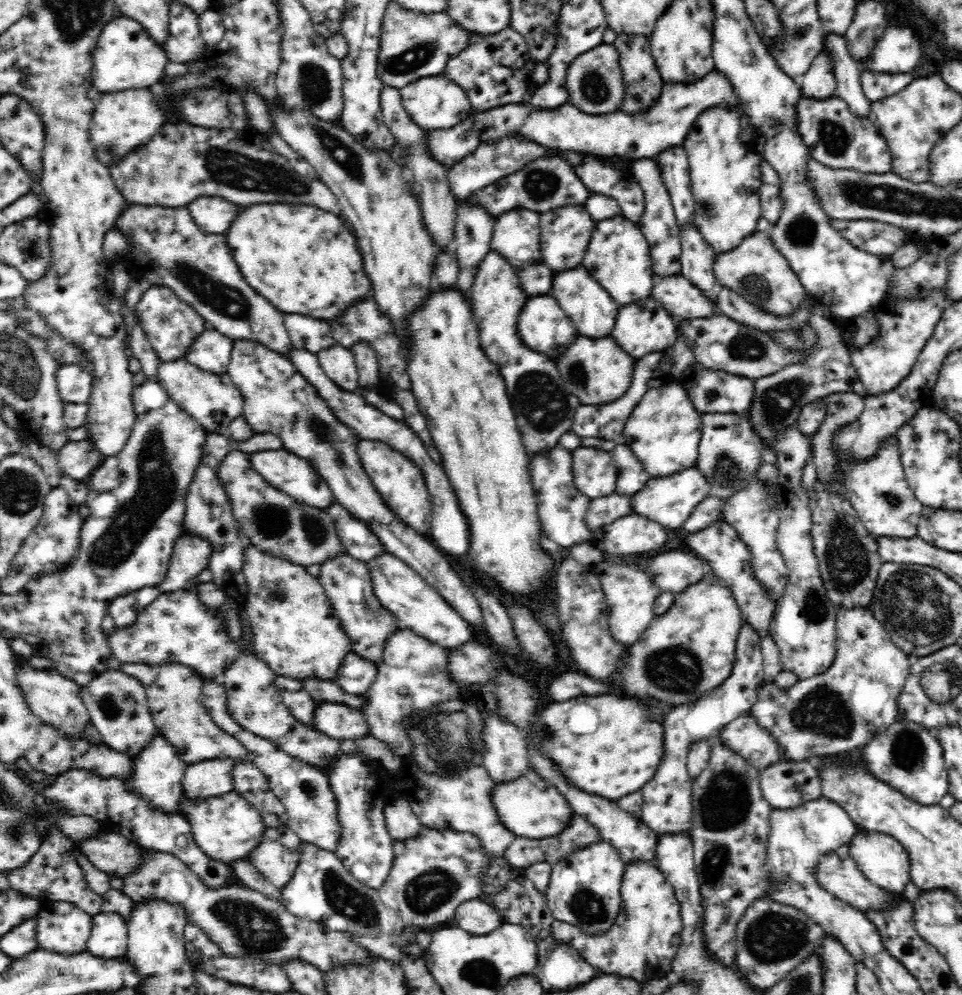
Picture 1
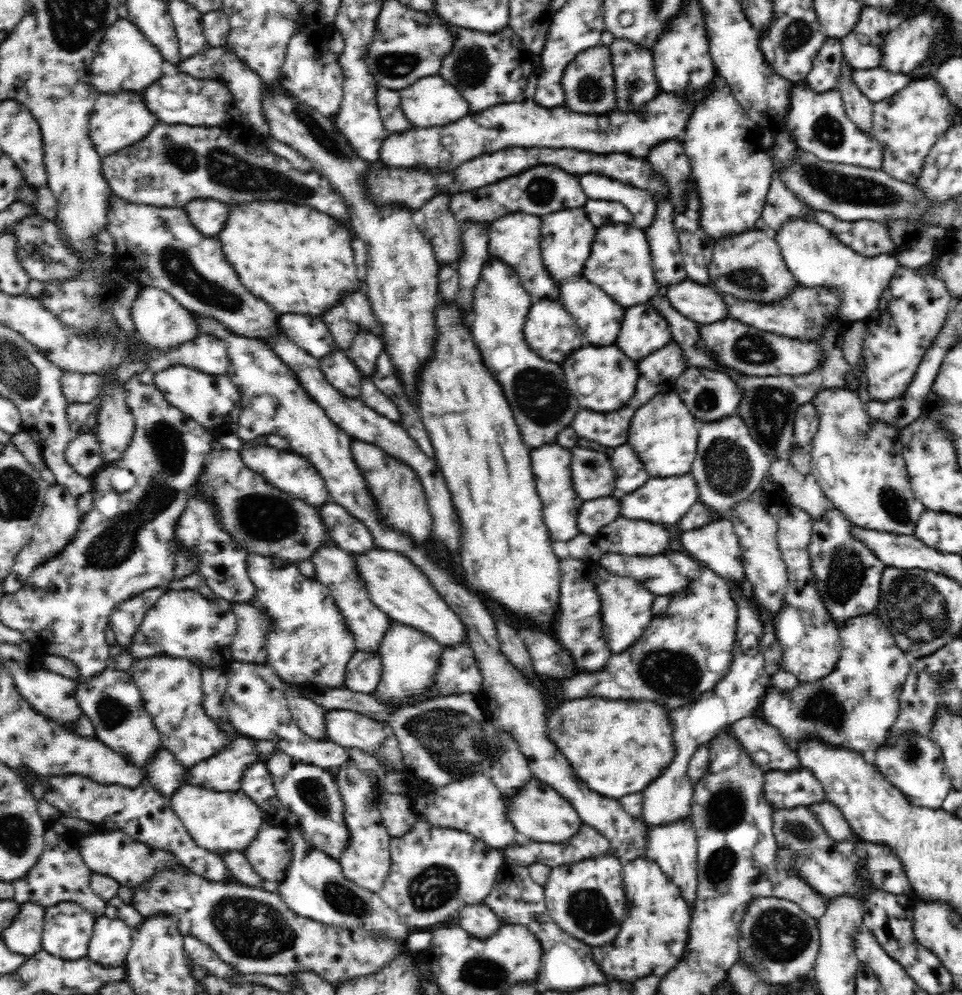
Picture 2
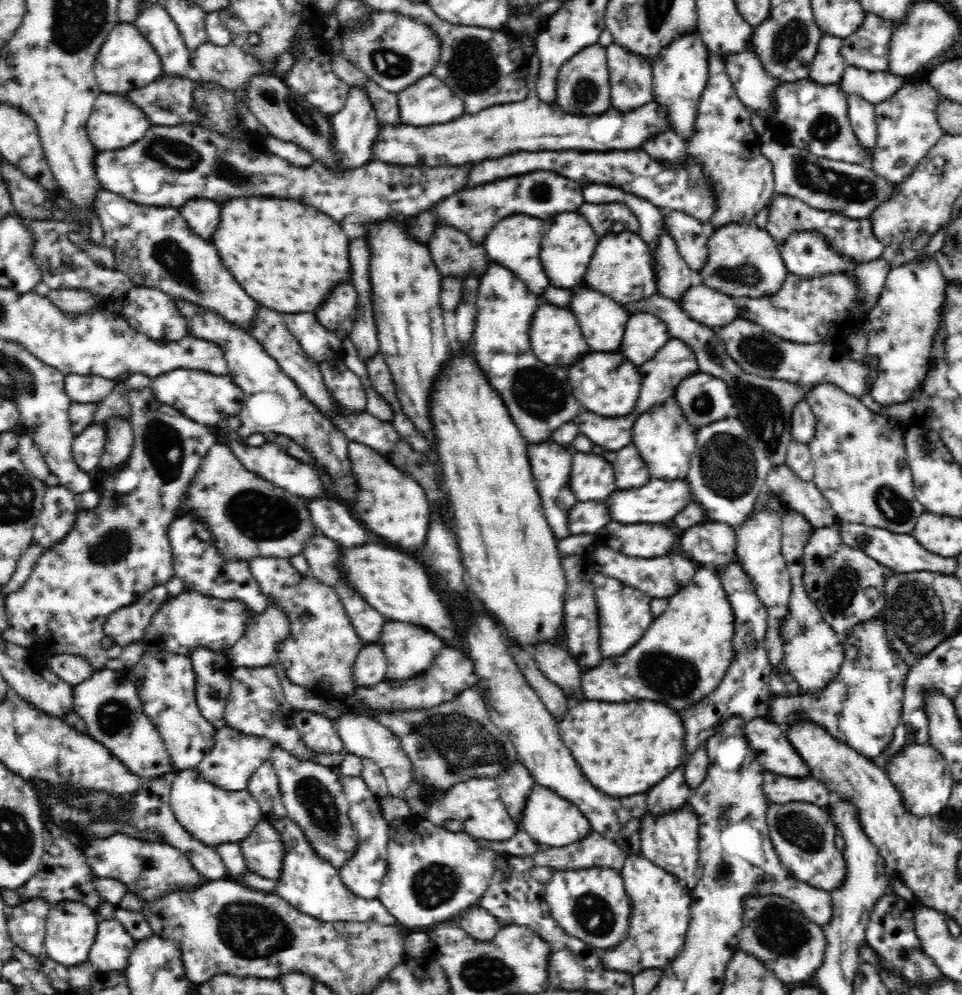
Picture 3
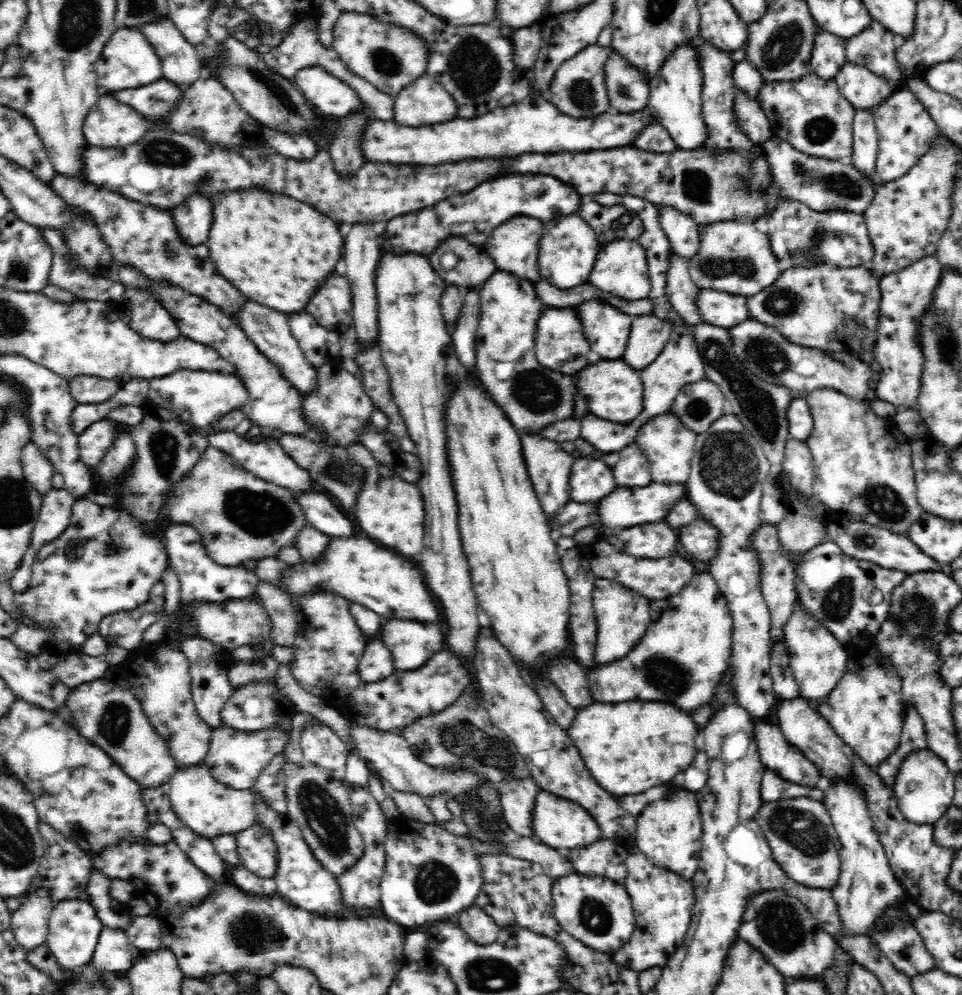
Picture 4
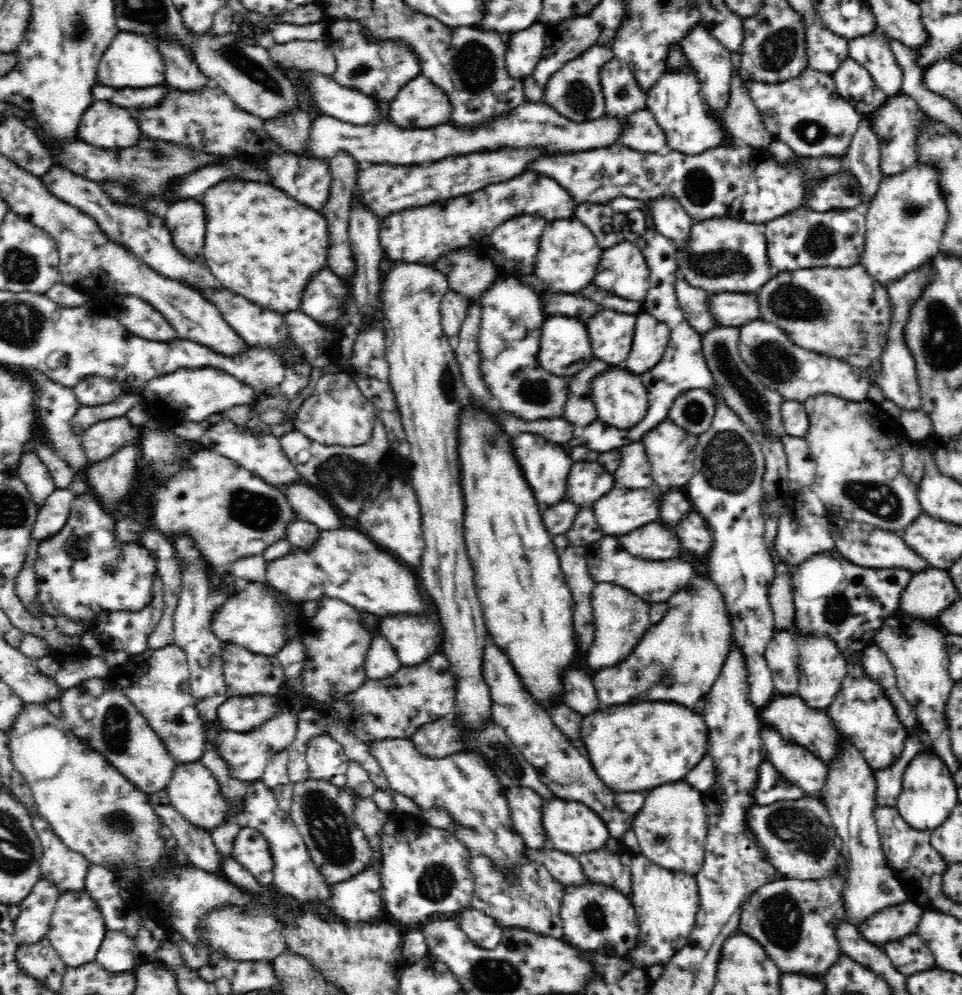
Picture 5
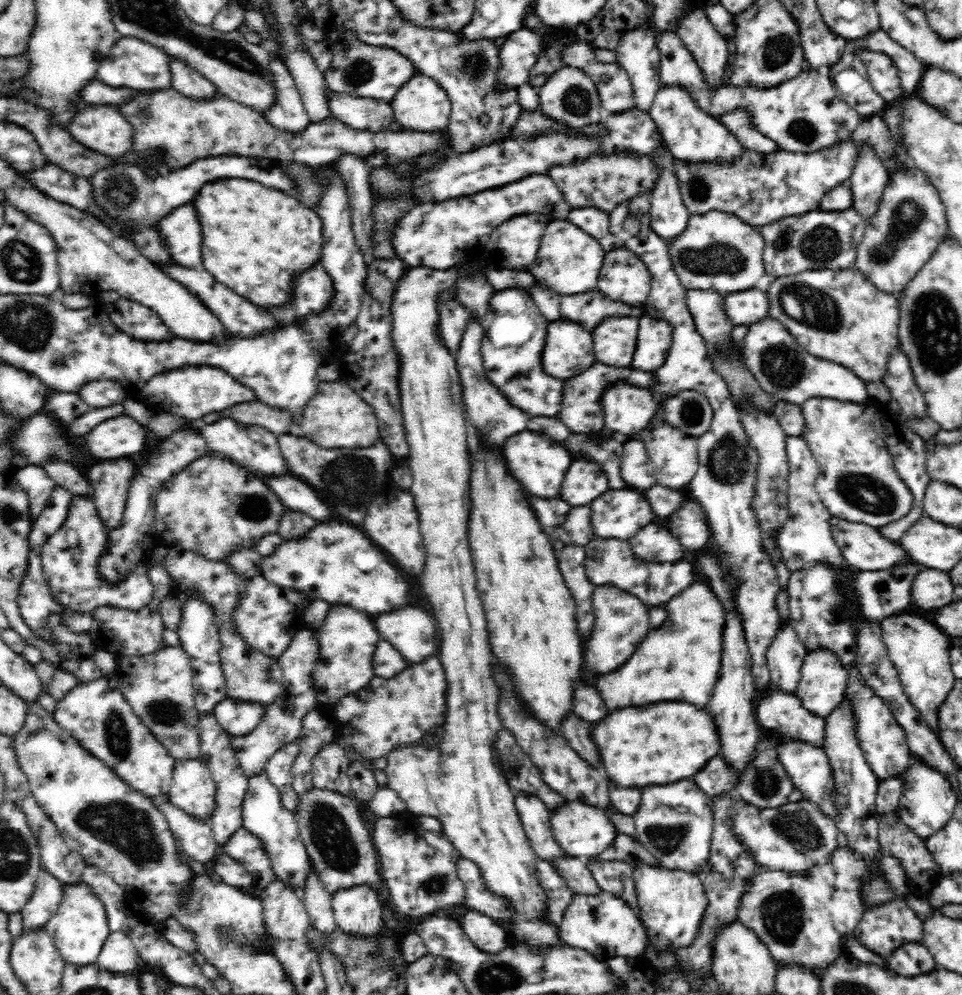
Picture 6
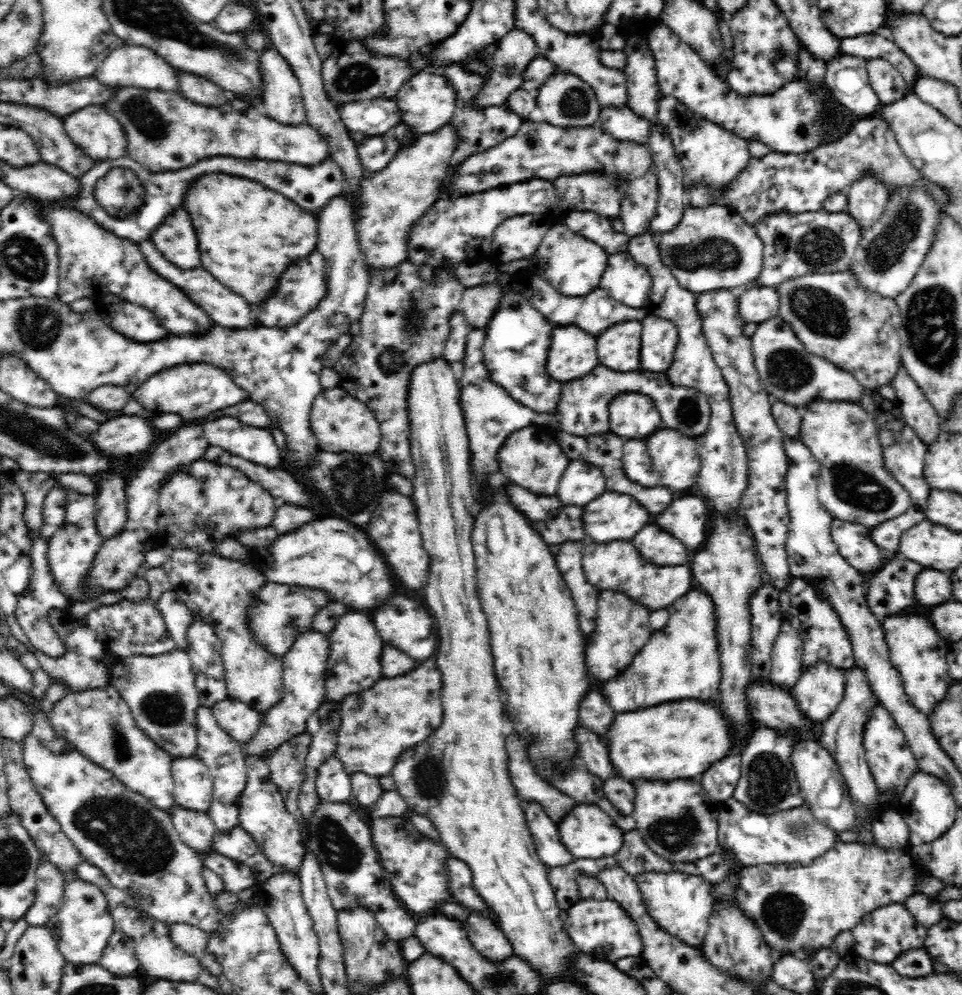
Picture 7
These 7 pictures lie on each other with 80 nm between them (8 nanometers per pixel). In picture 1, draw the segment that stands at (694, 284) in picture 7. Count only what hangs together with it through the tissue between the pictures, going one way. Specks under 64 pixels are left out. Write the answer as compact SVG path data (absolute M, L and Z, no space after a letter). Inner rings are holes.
M762 231L746 236L736 248L716 253L712 271L718 286L738 293L748 302L772 314L790 314L807 292L788 261L774 246L771 237Z

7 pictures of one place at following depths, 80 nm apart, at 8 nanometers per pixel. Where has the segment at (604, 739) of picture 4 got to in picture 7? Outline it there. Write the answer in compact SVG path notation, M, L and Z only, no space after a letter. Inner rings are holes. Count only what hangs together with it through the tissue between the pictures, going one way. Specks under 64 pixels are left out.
M680 700L680 702L660 704L656 708L646 708L640 712L618 714L605 736L606 738L602 739L608 740L607 748L610 751L610 760L616 768L616 772L626 780L694 778L696 774L704 774L720 758L726 758L734 746L730 726L724 720L722 712L712 702L698 702L698 700Z

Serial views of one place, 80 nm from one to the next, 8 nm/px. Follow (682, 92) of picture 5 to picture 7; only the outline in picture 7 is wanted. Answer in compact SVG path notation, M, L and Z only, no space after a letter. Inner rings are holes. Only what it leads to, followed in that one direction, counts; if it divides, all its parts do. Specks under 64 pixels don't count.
M661 97L659 100L659 109L655 114L654 121L664 125L669 130L676 154L680 159L680 164L683 168L683 182L684 192L690 187L699 187L700 185L706 185L708 191L712 193L712 197L717 199L723 195L725 188L733 183L733 180L742 172L743 168L751 159L751 154L748 148L748 143L736 136L736 133L730 133L730 131L705 120L695 115L688 107L685 107L678 99L674 97Z

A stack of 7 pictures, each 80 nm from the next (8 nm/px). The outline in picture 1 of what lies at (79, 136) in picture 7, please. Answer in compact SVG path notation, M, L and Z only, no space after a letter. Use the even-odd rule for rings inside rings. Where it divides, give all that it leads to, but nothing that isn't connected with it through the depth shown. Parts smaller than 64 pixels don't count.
M153 88L126 89L113 93L101 93L96 99L89 125L89 137L95 155L108 167L116 158L128 155L139 147L146 146L148 140L168 122L158 102L154 102Z

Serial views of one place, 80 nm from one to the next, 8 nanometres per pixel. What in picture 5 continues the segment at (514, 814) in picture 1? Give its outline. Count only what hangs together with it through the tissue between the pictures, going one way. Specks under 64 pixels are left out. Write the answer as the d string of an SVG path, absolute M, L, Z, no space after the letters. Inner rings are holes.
M557 798L544 803L544 831L550 839L552 849L568 853L569 855L577 856L587 852L602 850L606 847L610 837L610 829L606 827L604 820L600 819L590 806L577 801L564 801Z

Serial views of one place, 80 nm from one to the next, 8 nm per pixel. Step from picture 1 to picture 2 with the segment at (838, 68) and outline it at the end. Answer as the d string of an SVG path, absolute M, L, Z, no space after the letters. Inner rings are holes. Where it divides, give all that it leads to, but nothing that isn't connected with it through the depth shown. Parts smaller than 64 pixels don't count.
M844 62L836 87L841 92L848 118L863 134L872 135L873 102L868 100L868 97L858 89L858 85L850 79L852 70L853 68Z

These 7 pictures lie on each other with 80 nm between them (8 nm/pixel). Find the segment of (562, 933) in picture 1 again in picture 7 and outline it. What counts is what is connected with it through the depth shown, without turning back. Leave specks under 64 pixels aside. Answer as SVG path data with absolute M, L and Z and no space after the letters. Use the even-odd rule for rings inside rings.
M644 872L636 876L635 882L642 893L643 903L646 905L648 914L659 924L668 935L676 936L680 941L692 947L700 947L705 940L709 929L709 918L713 914L715 903L711 885L700 876L694 876L682 872Z

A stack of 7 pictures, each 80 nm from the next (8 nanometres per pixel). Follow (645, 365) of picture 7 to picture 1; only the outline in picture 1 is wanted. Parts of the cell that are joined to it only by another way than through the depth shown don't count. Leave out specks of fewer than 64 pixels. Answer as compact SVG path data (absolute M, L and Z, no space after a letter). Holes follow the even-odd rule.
M650 296L619 308L612 338L624 352L638 360L651 353L664 352L677 342L676 319L659 299Z

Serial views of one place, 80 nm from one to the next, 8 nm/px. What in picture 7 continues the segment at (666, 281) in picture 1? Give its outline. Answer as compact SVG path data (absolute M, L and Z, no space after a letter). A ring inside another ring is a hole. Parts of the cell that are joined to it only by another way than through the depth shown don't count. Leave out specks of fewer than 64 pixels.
M751 287L738 299L739 315L746 323L762 323L779 314L779 294L774 287Z

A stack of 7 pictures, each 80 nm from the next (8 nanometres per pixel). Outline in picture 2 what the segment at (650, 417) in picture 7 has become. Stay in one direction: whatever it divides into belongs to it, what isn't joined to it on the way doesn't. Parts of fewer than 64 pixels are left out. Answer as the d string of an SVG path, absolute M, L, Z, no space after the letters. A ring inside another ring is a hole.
M616 345L599 348L598 346L582 346L572 352L563 368L570 393L575 396L582 409L590 409L599 413L611 413L621 409L634 398L638 386L637 362L626 357Z

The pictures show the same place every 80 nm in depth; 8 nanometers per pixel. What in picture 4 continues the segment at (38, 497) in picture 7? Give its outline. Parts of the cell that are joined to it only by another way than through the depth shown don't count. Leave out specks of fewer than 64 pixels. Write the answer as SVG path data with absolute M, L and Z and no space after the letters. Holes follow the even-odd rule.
M33 442L26 444L21 453L21 466L24 478L26 478L26 481L30 481L32 487L40 495L44 496L53 489L53 466Z

